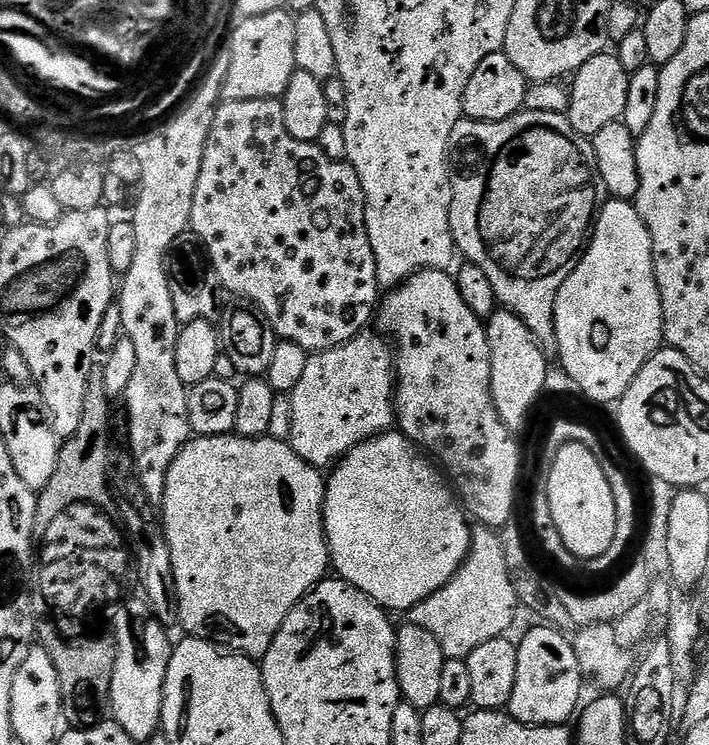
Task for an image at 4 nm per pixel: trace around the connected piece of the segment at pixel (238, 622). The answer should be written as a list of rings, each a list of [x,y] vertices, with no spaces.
[[[229,434],[227,436],[196,436],[174,458],[166,476],[166,490],[162,501],[162,523],[164,537],[170,546],[170,559],[174,562],[174,582],[178,586],[178,606],[180,607],[181,629],[185,628],[189,637],[198,640],[209,640],[212,644],[227,650],[229,653],[246,656],[259,661],[270,650],[270,642],[282,630],[282,622],[306,598],[308,593],[325,579],[330,572],[328,559],[328,539],[324,533],[324,485],[325,477],[321,469],[310,466],[292,449],[287,440],[276,440],[274,437],[260,436],[257,440]]]

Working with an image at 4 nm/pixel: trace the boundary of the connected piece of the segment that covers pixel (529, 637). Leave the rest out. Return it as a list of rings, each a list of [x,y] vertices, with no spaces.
[[[536,626],[524,637],[519,637],[518,675],[514,681],[514,694],[510,694],[507,715],[533,728],[564,726],[577,715],[580,704],[582,677],[578,658],[572,649],[571,639],[551,626]]]

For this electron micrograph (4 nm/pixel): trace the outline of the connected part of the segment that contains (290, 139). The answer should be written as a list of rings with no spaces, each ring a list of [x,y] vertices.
[[[279,99],[274,100],[224,100],[214,114],[214,122],[210,122],[210,138],[206,138],[206,150],[202,154],[202,170],[198,170],[198,186],[194,190],[194,206],[192,207],[192,222],[190,232],[195,239],[199,240],[204,246],[204,251],[208,254],[208,259],[212,262],[212,268],[218,274],[220,279],[220,287],[225,293],[233,292],[236,296],[241,296],[241,301],[247,302],[249,305],[255,306],[264,313],[268,324],[275,330],[277,337],[281,341],[289,340],[298,346],[305,348],[310,354],[318,352],[328,352],[331,348],[342,346],[346,342],[350,342],[355,336],[361,335],[365,331],[364,328],[371,322],[372,316],[377,315],[378,301],[382,296],[382,289],[378,282],[378,274],[376,273],[376,259],[374,258],[374,250],[370,246],[370,238],[366,234],[366,206],[364,205],[364,191],[362,190],[362,182],[358,182],[358,174],[352,169],[352,165],[342,160],[331,160],[326,158],[326,154],[321,150],[319,143],[302,142],[298,138],[294,138],[294,134],[290,134],[290,130],[286,130],[286,118],[282,118],[282,106]]]

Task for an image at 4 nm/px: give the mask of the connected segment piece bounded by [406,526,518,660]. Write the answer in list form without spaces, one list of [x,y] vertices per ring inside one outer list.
[[[483,526],[475,529],[468,558],[463,568],[447,584],[430,598],[418,602],[406,614],[407,623],[422,626],[442,646],[449,660],[467,660],[482,642],[490,638],[508,636],[516,620],[518,601],[510,582],[510,570],[506,566],[503,539],[493,529]]]

